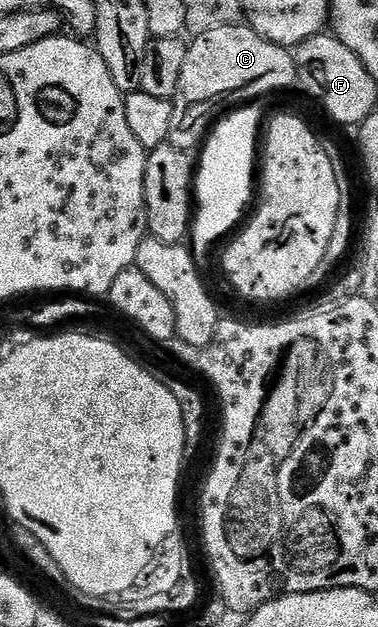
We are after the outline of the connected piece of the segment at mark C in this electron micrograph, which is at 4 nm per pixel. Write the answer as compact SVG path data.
M246 23L205 30L205 34L194 37L187 45L181 82L177 82L177 94L171 101L173 119L169 121L167 143L182 152L198 149L224 114L252 103L259 98L255 96L267 96L278 88L294 89L298 78L294 55L269 42Z

